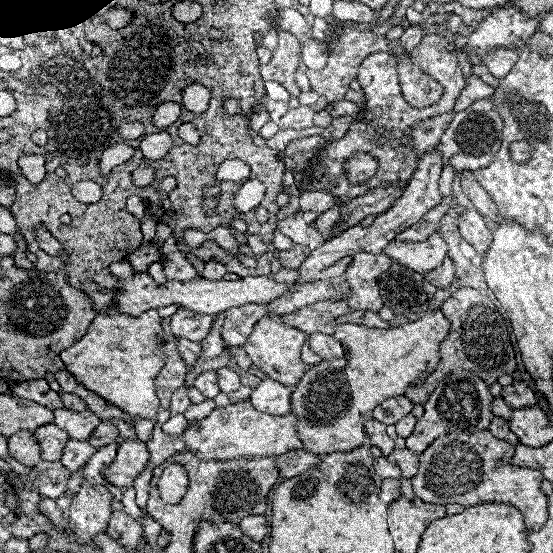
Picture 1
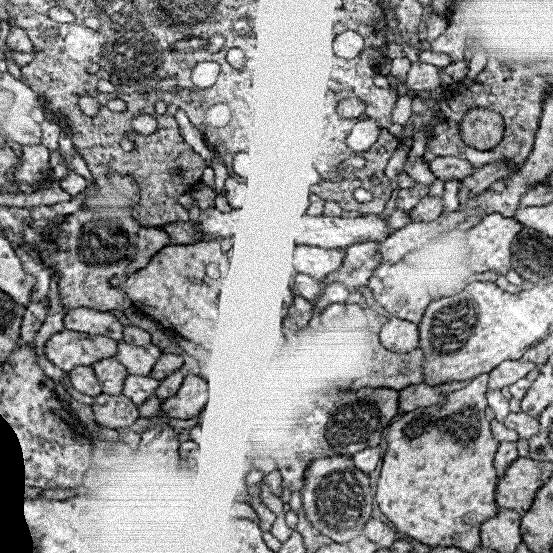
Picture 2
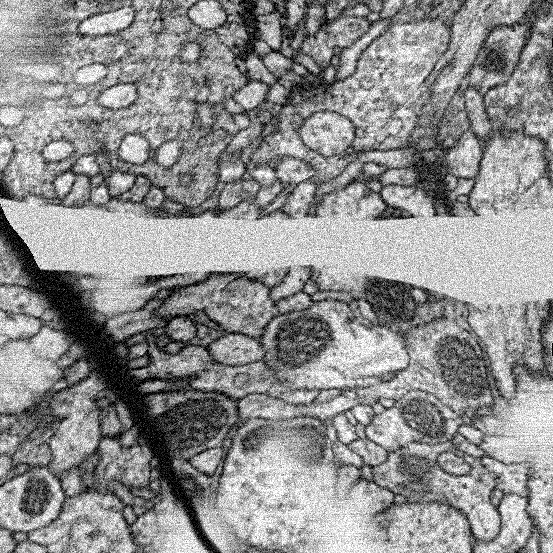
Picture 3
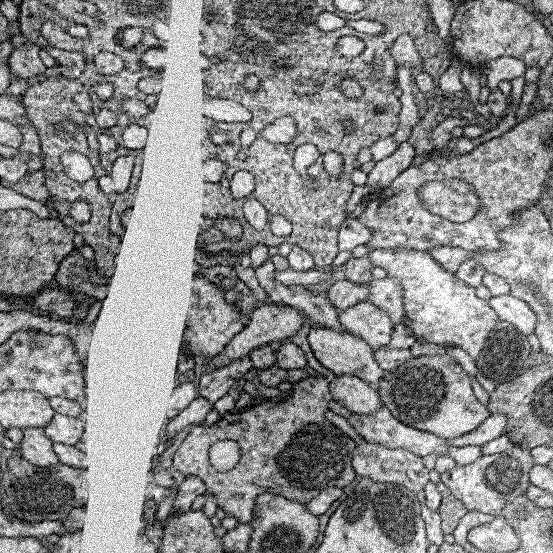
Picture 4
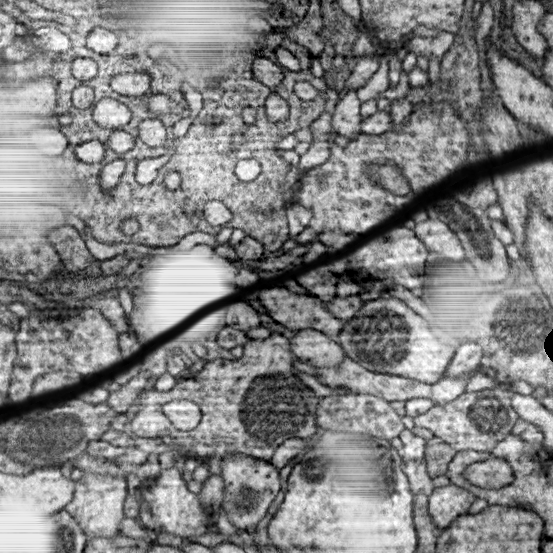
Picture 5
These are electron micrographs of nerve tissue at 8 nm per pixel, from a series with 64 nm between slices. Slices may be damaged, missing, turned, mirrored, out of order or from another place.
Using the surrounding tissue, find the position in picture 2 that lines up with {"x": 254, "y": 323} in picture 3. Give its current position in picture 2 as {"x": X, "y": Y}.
{"x": 416, "y": 309}

